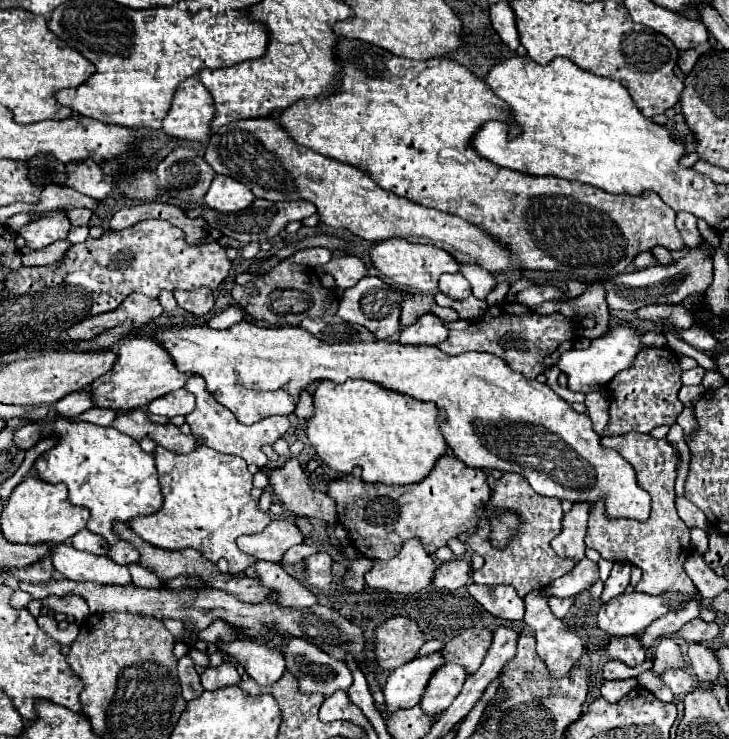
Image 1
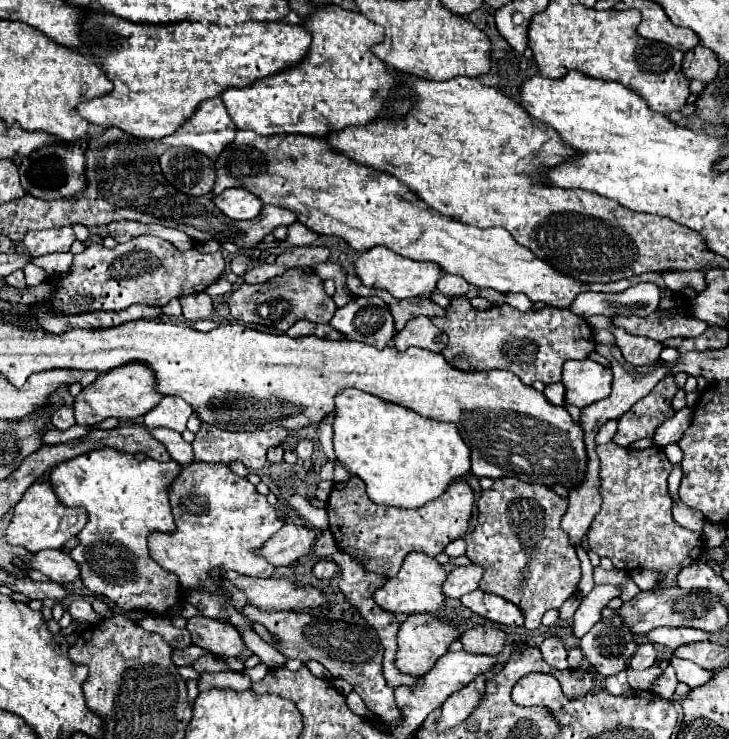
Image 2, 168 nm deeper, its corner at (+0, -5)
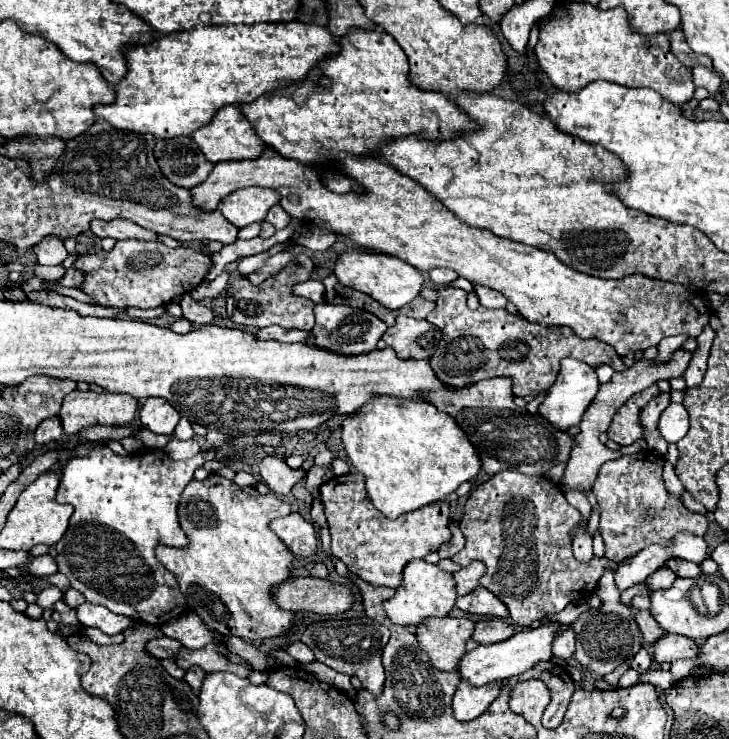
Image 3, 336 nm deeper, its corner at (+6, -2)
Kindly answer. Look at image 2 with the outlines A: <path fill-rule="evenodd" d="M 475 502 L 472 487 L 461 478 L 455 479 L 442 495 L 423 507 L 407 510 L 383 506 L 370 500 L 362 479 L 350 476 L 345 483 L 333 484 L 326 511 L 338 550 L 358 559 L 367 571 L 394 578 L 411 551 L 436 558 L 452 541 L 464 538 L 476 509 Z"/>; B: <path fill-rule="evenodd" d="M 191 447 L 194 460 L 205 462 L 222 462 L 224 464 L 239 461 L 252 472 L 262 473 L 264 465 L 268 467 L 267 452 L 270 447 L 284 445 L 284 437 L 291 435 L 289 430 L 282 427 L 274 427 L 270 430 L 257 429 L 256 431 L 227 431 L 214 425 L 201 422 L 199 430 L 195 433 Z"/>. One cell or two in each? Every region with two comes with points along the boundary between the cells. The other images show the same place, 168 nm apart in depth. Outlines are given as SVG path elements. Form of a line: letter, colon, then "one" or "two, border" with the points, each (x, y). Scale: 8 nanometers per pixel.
A: one
B: one

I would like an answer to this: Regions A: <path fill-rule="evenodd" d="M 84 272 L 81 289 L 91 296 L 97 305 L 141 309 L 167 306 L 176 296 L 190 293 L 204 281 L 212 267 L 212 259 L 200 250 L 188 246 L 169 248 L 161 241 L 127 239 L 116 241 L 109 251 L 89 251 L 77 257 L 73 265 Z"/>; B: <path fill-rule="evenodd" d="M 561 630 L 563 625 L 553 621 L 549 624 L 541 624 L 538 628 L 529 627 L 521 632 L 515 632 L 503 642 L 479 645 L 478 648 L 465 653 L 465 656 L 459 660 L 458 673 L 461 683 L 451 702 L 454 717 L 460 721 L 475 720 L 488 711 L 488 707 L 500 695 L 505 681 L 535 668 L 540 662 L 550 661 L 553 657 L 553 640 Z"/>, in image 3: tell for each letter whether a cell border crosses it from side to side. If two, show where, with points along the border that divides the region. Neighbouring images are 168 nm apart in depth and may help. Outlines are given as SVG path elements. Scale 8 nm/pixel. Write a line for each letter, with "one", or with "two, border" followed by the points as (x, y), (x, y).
A: one
B: two, border (461, 679), (465, 679), (474, 685), (483, 685), (491, 681), (503, 682)

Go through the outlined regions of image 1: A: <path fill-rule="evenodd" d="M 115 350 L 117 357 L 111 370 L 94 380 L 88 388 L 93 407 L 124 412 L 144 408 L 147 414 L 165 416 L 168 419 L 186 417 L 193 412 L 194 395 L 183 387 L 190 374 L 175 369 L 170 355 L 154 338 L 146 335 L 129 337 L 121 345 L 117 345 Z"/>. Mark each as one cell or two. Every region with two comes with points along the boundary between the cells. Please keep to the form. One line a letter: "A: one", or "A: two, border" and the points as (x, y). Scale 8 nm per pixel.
A: two, border (183, 387), (153, 399), (145, 408)

